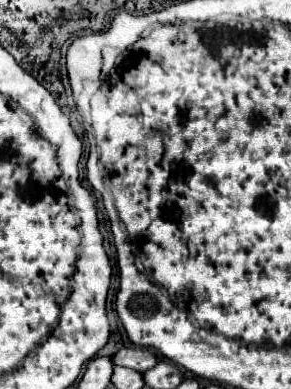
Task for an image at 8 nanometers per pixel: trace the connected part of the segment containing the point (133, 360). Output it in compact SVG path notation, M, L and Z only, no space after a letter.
M120 349L114 357L112 357L112 363L118 365L118 367L130 367L130 369L136 369L140 373L152 369L158 361L154 357L154 353L150 353L148 349Z

